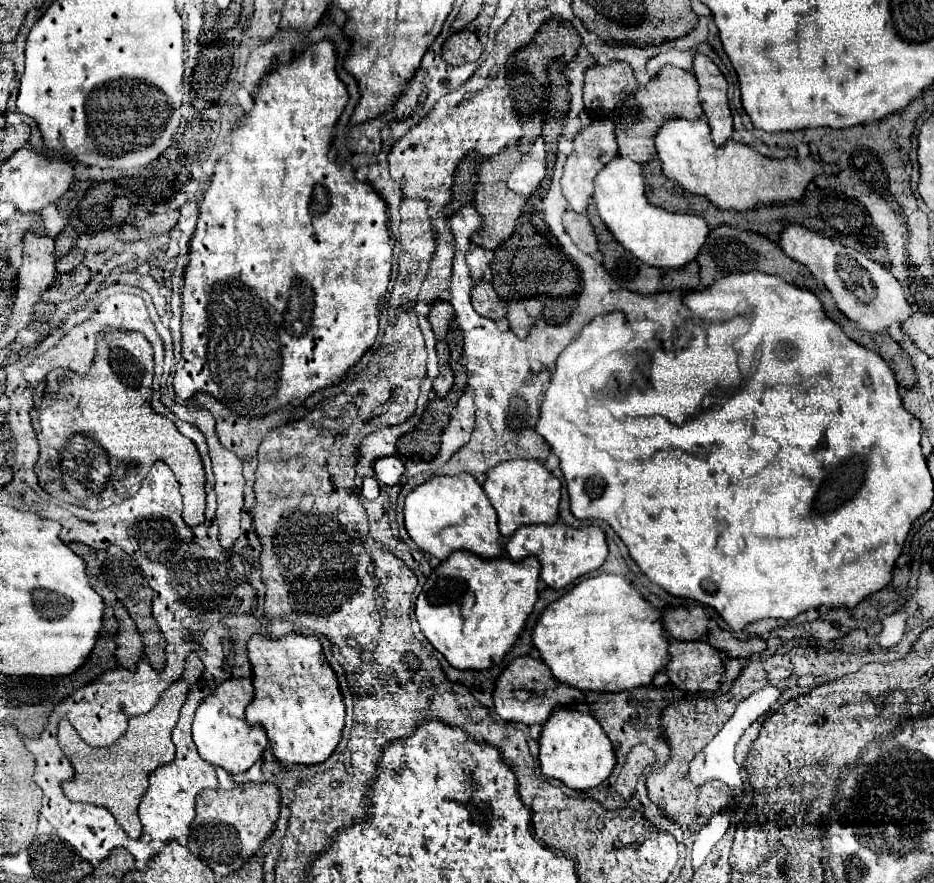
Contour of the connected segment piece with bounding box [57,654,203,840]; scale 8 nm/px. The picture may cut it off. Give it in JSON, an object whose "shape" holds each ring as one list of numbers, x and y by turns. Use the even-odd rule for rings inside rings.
{"shape":[[191,654,187,658,185,672,181,680,173,682,159,698,157,706,149,710,143,716,129,718,129,728,123,738,119,738,113,746,109,748,93,748,81,740,81,736,75,732,75,728,67,722,59,722,59,746,71,760,75,768,75,778,71,782,63,784,63,792,69,800,73,802,89,802,95,806,107,808,119,826,131,836,131,838,141,838,143,826,137,816,137,806,141,802,141,796,149,788,149,776,155,772,155,768,169,764,175,758,175,744,171,742,171,730,179,720,179,710,185,702,191,687,199,681,203,674,203,662]]}

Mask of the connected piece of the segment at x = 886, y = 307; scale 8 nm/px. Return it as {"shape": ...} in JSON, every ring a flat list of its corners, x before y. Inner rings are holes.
{"shape":[[791,224,781,234,781,248,785,254,799,264,807,266,811,274,825,284,831,292,837,308,865,332,885,332,891,324,901,324,911,316,911,306,903,296,901,284,897,278,881,264,869,260,865,254,845,248,829,238,823,238,817,232,811,232,803,226]]}

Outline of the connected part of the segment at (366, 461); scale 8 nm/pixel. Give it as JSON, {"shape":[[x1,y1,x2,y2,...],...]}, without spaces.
{"shape":[[421,406,417,410,413,420,407,420,401,426,381,428,381,430,369,434,363,440,361,450,359,450,359,460,357,460,357,466,355,466,357,474,373,476,373,464,381,456,397,456,397,444,399,444,397,436,405,436,405,432,413,432,413,428,417,428,417,420,421,420,421,412,425,412,425,406]]}

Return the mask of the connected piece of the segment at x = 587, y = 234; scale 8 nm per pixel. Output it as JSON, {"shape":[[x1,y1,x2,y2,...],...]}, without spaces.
{"shape":[[569,210,563,216,563,224,565,224,567,234,573,238,573,242,577,244,579,250,583,250,589,256,597,254,597,250,599,250,597,248,597,236,595,236,593,226,585,214,577,214,577,212]]}

